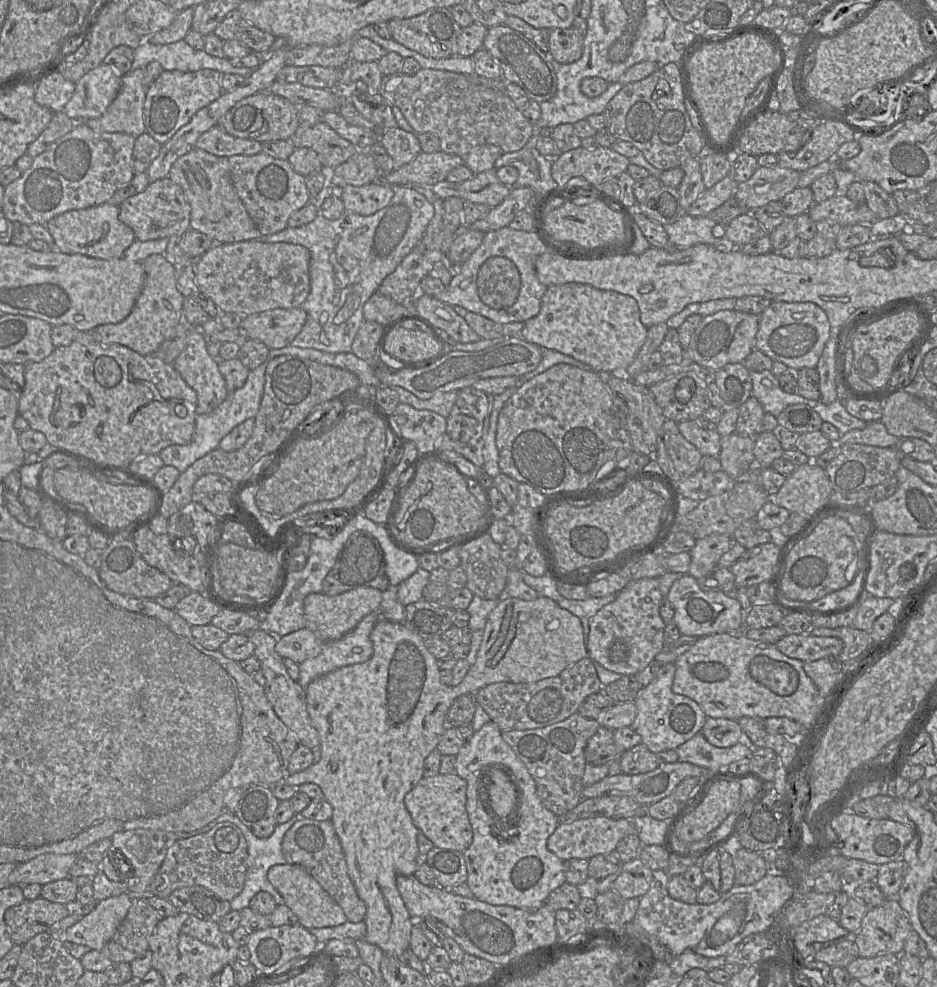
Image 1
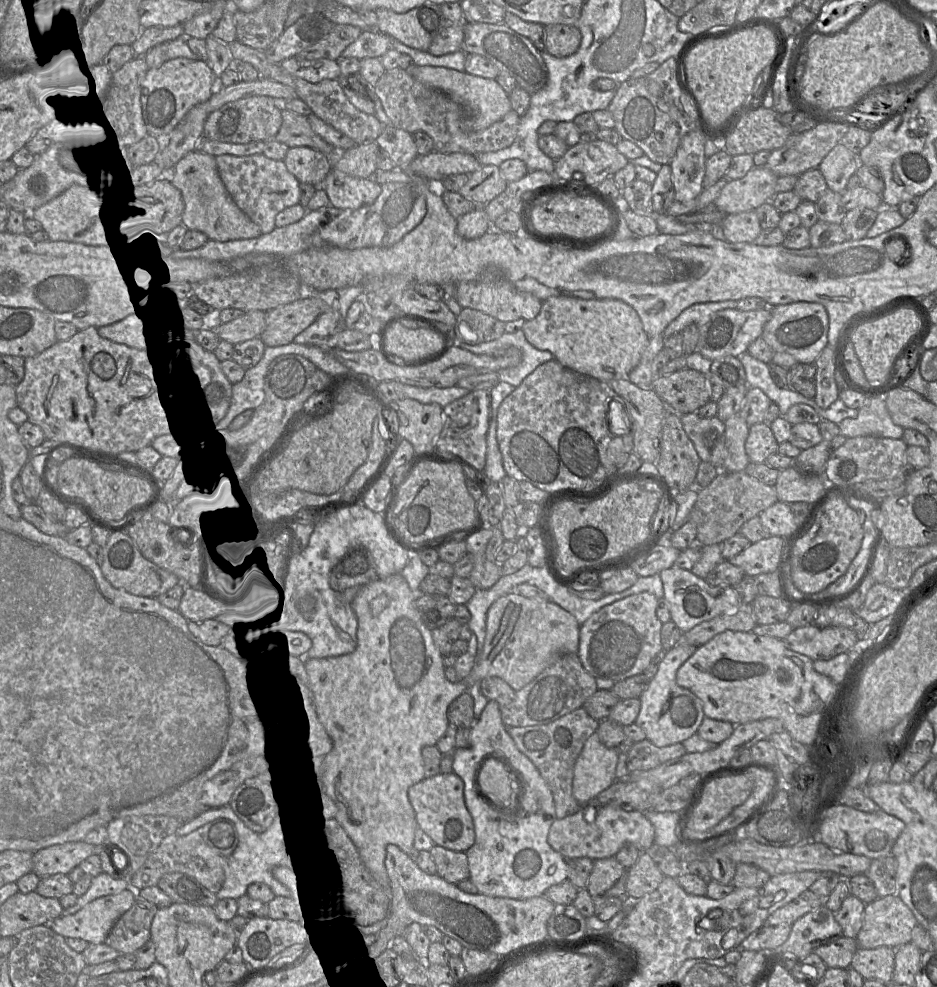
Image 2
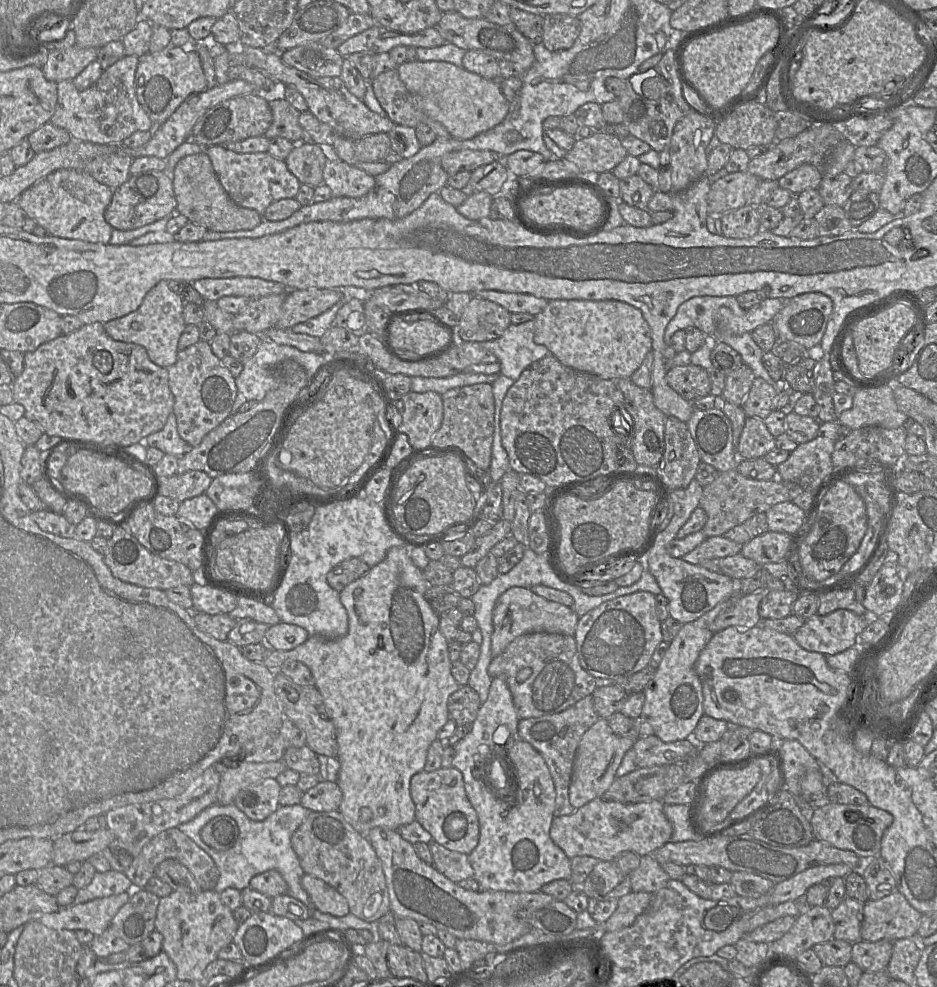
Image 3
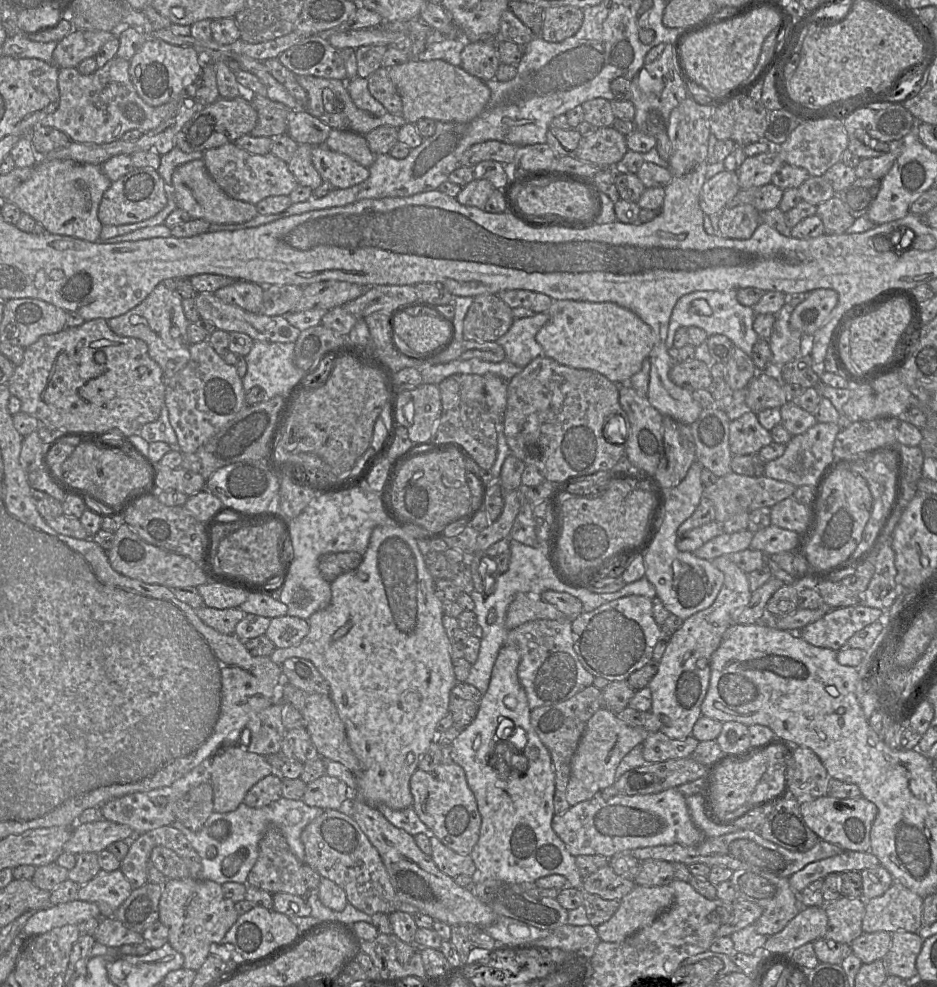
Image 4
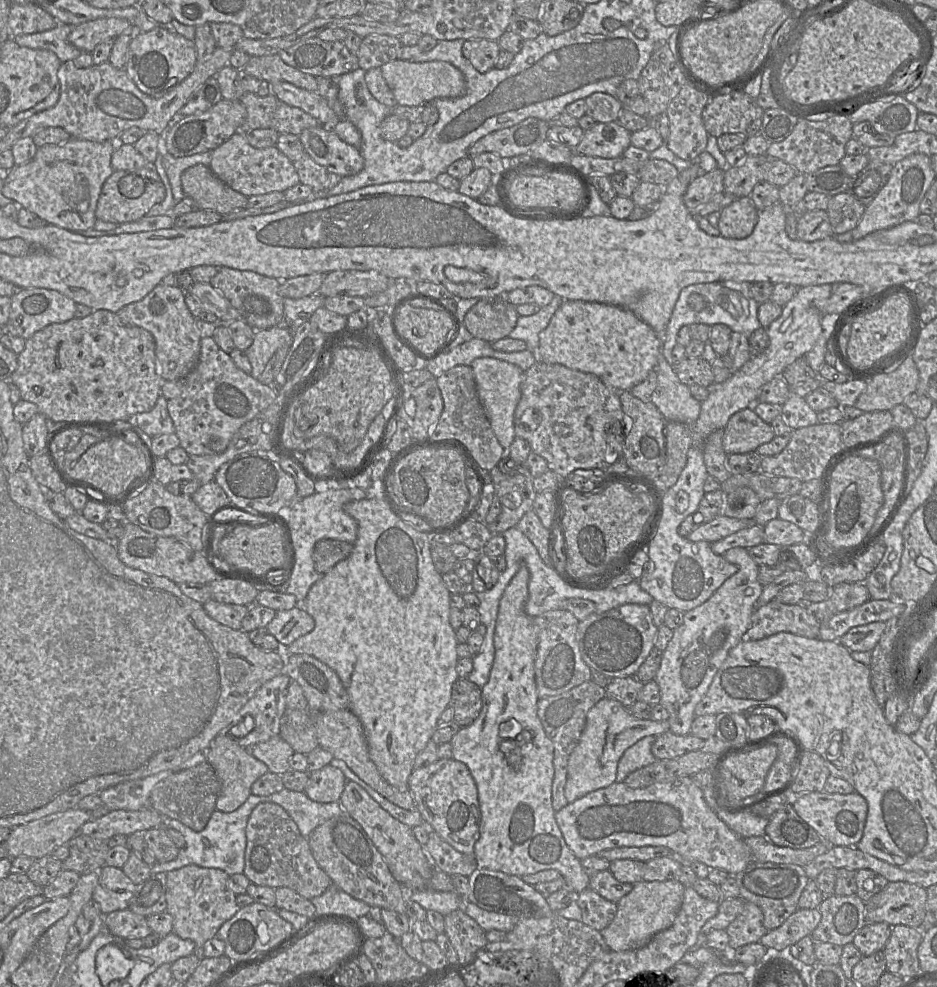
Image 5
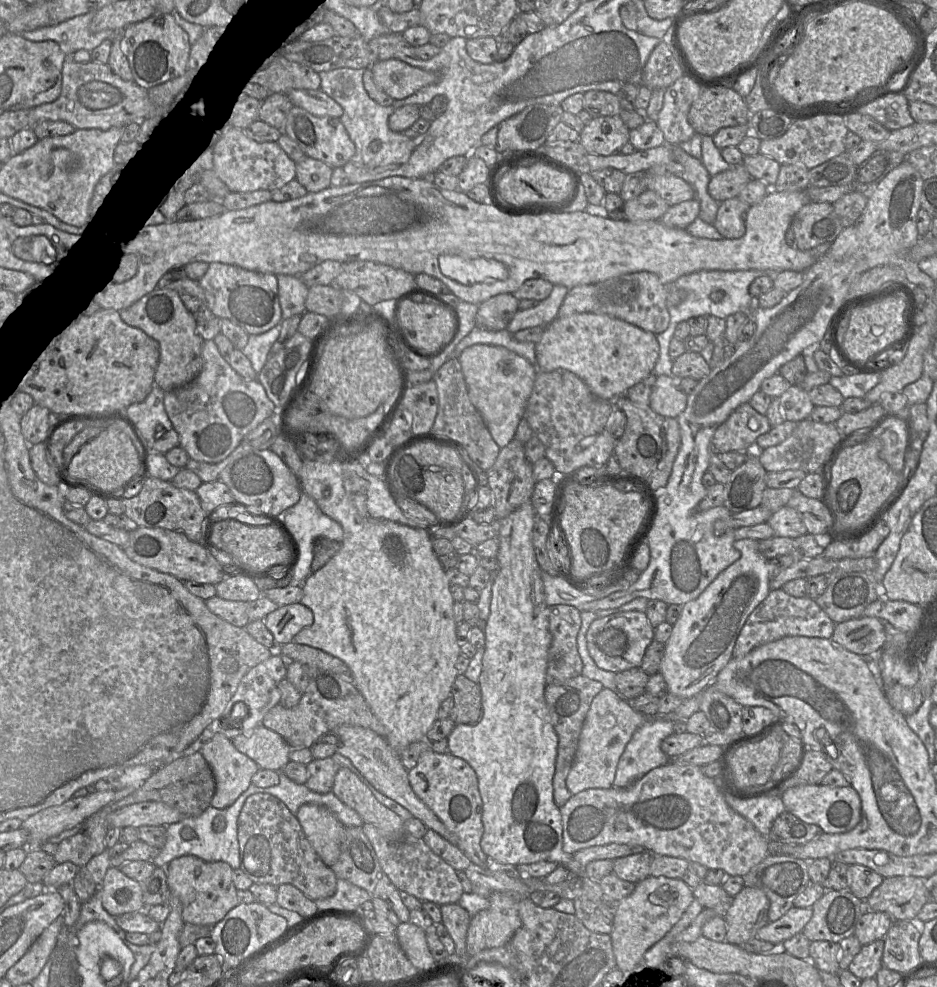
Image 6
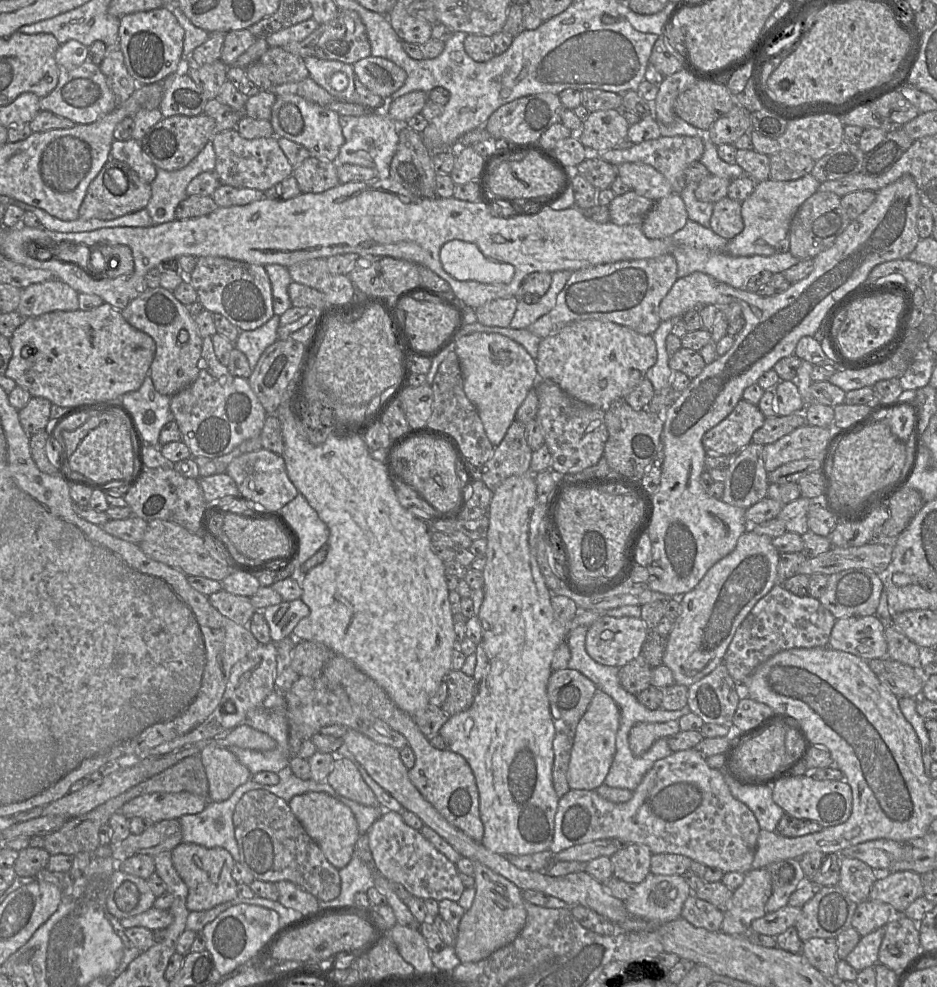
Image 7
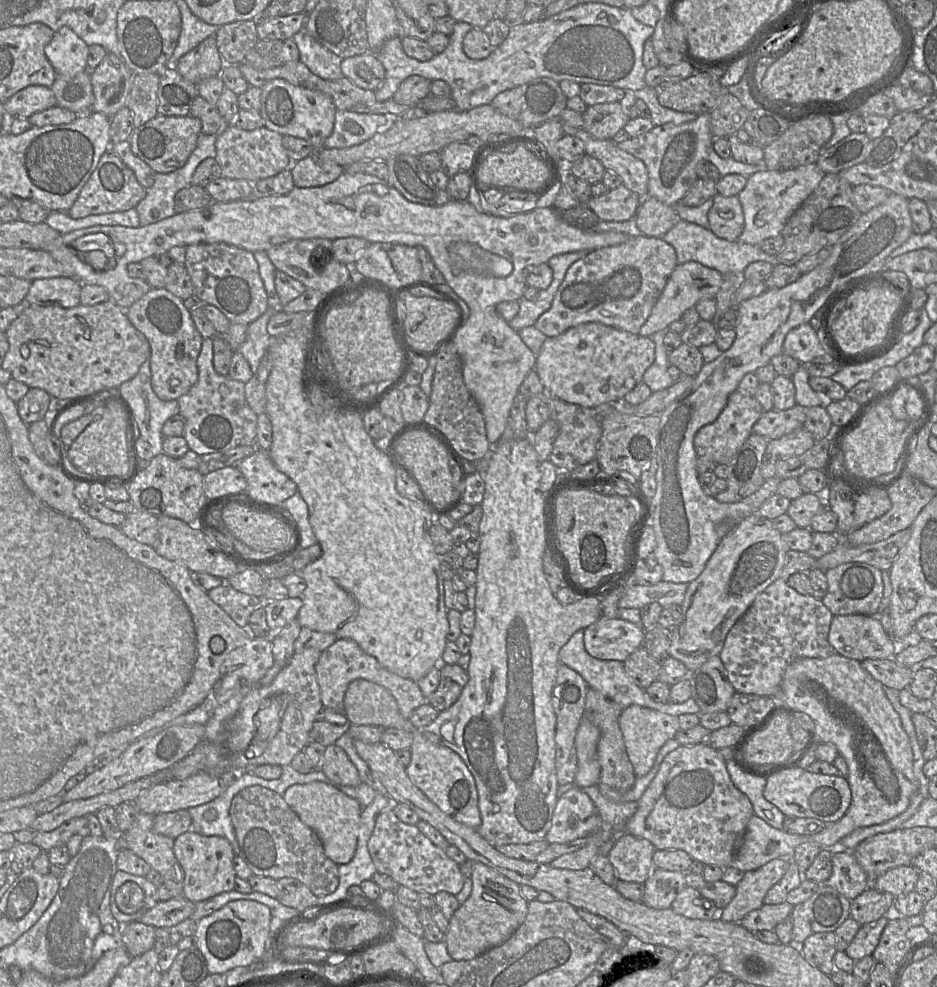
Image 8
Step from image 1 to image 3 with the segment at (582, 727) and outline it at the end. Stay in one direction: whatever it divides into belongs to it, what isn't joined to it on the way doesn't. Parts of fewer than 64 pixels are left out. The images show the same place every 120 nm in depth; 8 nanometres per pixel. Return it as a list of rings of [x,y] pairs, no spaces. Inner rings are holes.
[[[592,695],[585,696],[567,709],[551,715],[520,719],[518,734],[544,758],[555,786],[554,816],[569,815],[575,808],[569,802],[574,758],[583,734],[599,719]]]

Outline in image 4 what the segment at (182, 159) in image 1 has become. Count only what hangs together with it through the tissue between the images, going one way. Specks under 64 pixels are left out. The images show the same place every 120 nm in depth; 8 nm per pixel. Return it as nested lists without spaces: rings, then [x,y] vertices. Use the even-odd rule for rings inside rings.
[[[203,159],[178,165],[172,174],[172,187],[177,207],[193,219],[204,219],[211,224],[236,224],[259,214],[254,204],[230,197],[210,176]]]

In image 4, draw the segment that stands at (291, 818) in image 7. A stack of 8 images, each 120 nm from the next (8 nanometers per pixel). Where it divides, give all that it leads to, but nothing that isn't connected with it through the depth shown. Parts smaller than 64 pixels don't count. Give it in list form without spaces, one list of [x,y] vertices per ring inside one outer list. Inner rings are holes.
[[[268,826],[264,837],[259,843],[259,856],[249,872],[247,884],[272,894],[285,892],[302,897],[307,891],[317,891],[321,877],[309,865],[300,862],[296,858],[290,851],[284,835],[277,827]]]

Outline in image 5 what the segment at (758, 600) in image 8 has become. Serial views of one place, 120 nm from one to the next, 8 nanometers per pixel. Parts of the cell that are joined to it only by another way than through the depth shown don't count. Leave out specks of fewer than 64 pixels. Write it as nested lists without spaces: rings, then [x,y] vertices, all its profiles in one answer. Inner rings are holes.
[[[773,599],[769,603],[755,609],[743,640],[760,640],[779,632],[788,632],[810,639],[818,639],[820,624],[817,618],[807,611],[805,603],[788,605]]]

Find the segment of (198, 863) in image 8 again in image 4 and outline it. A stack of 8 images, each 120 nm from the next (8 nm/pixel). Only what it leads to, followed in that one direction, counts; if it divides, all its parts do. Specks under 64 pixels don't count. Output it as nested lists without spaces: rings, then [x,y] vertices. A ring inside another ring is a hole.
[[[168,879],[159,902],[159,921],[169,929],[169,944],[184,956],[184,968],[198,971],[210,955],[212,943],[222,942],[239,917],[235,903],[224,896],[222,885],[208,879]]]

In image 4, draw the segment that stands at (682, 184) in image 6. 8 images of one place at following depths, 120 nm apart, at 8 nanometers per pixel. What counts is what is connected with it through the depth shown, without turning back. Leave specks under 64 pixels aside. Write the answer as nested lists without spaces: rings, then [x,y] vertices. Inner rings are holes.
[[[725,169],[704,182],[699,205],[706,215],[720,213],[740,189],[736,171]]]

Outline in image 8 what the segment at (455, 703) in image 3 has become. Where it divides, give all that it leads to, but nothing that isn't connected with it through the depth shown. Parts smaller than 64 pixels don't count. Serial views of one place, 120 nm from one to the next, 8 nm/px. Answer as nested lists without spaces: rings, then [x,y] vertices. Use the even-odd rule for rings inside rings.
[[[458,663],[440,664],[438,687],[427,702],[439,712],[448,709],[456,702],[467,681],[467,671]]]

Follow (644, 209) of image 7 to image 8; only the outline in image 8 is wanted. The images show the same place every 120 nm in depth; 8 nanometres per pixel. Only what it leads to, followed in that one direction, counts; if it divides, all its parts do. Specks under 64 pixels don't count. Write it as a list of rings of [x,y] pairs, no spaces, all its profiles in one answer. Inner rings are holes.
[[[623,184],[598,197],[591,197],[587,203],[600,220],[623,222],[635,217],[641,205],[640,197]]]

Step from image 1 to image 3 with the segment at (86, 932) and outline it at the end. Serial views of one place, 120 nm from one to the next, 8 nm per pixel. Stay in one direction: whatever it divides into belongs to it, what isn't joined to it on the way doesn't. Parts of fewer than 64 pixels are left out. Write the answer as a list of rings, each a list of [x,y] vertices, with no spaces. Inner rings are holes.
[[[124,892],[69,905],[56,912],[44,914],[38,921],[54,930],[87,930],[98,936],[110,926],[118,910],[128,902],[130,894]]]

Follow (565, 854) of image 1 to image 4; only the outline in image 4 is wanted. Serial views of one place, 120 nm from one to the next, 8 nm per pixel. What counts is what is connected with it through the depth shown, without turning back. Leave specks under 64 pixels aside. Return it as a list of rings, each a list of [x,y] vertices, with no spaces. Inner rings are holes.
[[[612,785],[598,791],[592,798],[570,806],[563,814],[555,814],[552,818],[552,829],[574,857],[601,855],[609,859],[617,853],[637,848],[672,844],[695,846],[706,839],[703,831],[693,823],[686,797],[677,788],[669,788],[652,794],[628,796],[620,794]]]

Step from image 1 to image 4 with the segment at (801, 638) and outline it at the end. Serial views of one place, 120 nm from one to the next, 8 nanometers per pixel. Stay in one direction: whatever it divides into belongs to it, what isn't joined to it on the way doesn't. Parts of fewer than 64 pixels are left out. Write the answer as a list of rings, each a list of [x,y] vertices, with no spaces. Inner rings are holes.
[[[860,604],[832,609],[802,628],[800,637],[816,647],[839,651],[856,632],[878,621],[881,615],[881,609]]]

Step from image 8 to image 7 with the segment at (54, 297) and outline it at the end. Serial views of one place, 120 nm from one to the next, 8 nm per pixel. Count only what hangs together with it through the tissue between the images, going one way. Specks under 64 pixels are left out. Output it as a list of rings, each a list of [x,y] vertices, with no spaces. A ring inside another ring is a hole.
[[[53,278],[24,288],[17,311],[24,318],[53,311],[75,311],[79,309],[78,295],[68,284]]]

